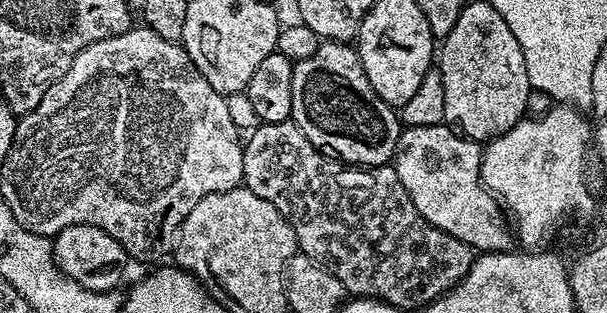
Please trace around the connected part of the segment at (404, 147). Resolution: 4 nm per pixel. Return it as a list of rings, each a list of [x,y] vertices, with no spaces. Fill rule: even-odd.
[[[416,125],[406,127],[396,141],[392,166],[400,177],[400,185],[404,185],[408,197],[412,197],[412,205],[416,205],[422,216],[436,225],[436,229],[444,229],[444,233],[464,241],[478,253],[509,251],[512,231],[504,218],[503,208],[482,183],[482,152],[483,148],[475,140],[466,138],[449,125]]]

